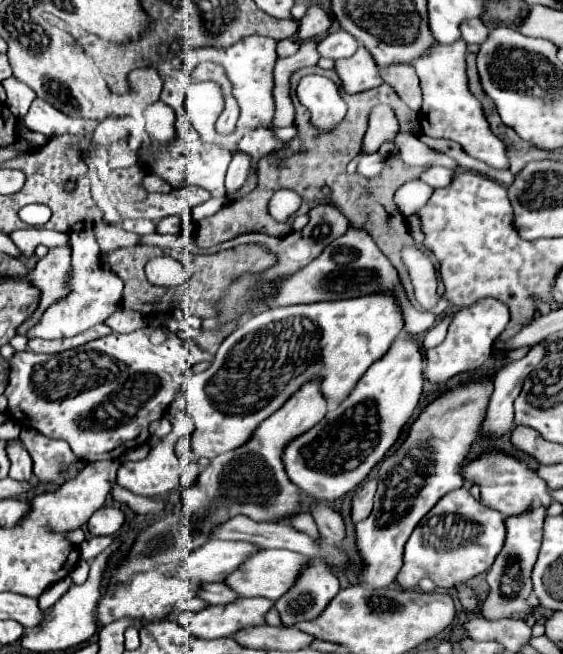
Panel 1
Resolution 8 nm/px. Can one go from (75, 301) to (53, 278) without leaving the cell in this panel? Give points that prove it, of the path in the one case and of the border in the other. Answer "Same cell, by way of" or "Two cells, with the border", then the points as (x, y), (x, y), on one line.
Two cells, with the border (39, 321), (52, 304), (56, 304), (57, 301), (62, 300), (70, 293), (68, 281), (72, 269), (72, 248), (68, 244)

